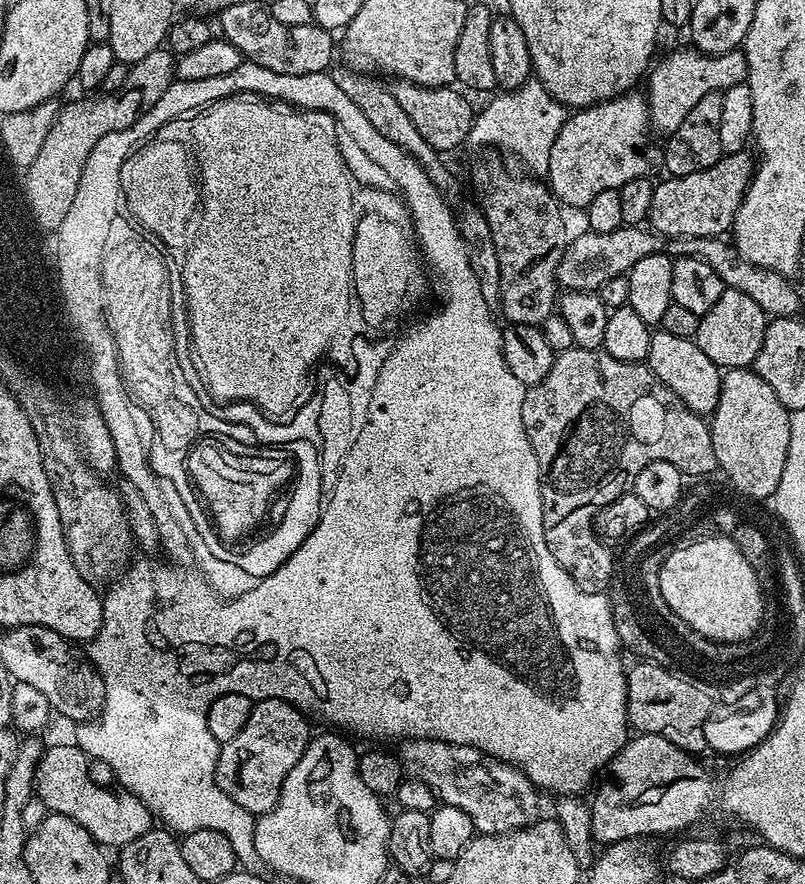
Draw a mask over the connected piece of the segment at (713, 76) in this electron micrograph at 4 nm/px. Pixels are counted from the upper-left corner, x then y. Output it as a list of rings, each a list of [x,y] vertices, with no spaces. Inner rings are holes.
[[[687,47],[670,53],[660,65],[657,63],[647,73],[648,92],[646,91],[646,99],[648,101],[648,114],[654,114],[654,121],[656,121],[658,110],[672,110],[672,104],[676,100],[686,100],[686,86],[692,86],[692,88],[688,88],[688,92],[692,90],[692,94],[705,96],[711,92],[723,93],[725,88],[745,83],[748,79],[748,63],[743,51],[723,52],[714,56],[699,51],[695,47]],[[698,88],[702,88],[702,90],[696,92]]]

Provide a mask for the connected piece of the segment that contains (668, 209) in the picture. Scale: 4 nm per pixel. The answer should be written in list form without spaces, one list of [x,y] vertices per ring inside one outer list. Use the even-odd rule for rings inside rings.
[[[747,151],[730,152],[721,155],[720,160],[706,170],[659,181],[654,190],[654,202],[650,202],[650,214],[647,218],[651,231],[672,240],[723,237],[731,229],[748,184],[752,180],[754,160],[748,155]]]

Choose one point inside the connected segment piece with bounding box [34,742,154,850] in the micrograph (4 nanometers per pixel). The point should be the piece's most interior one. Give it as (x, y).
(114, 819)

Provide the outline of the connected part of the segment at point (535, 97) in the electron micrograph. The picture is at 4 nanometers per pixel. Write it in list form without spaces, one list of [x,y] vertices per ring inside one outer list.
[[[535,78],[529,79],[521,88],[504,90],[496,95],[491,97],[493,100],[481,112],[479,109],[475,113],[471,143],[505,144],[514,155],[521,156],[516,158],[523,161],[533,173],[547,173],[550,146],[554,146],[554,138],[558,138],[558,130],[562,130],[566,119],[564,105],[554,100],[544,85]]]

